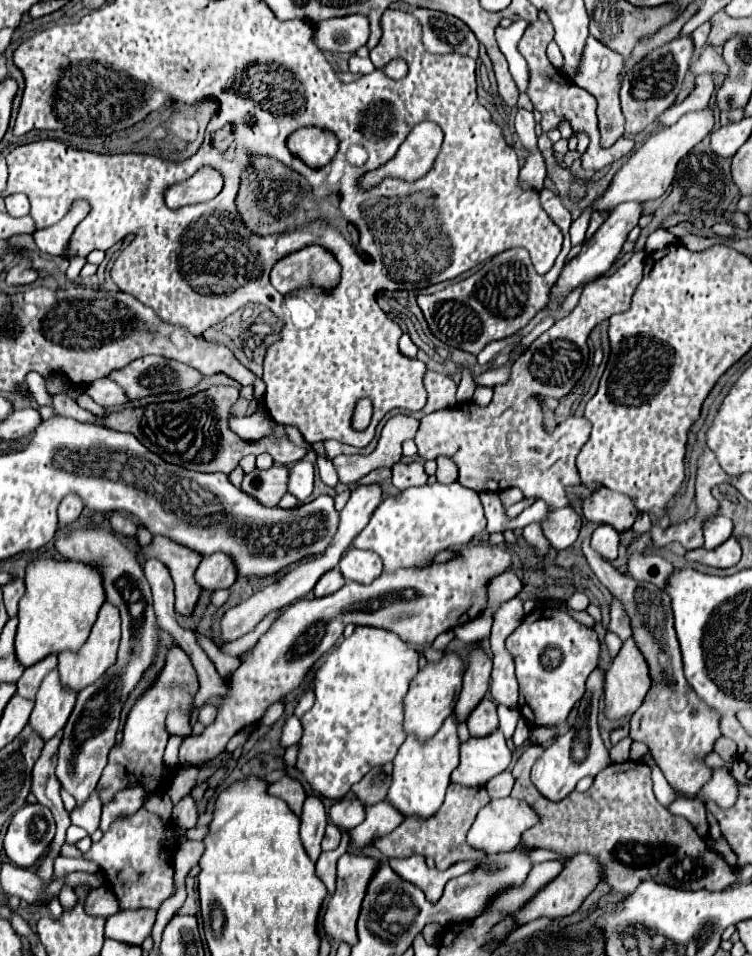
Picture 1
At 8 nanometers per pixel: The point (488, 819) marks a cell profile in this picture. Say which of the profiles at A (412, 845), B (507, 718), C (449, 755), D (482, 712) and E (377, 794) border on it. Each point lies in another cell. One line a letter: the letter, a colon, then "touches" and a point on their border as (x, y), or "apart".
A: touches (469, 829)
B: apart
C: apart
D: apart
E: apart

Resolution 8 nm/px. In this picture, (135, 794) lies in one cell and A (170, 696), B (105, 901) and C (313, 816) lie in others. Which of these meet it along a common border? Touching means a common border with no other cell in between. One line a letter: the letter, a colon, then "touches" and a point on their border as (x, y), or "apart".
A: touches (127, 788)
B: apart
C: apart

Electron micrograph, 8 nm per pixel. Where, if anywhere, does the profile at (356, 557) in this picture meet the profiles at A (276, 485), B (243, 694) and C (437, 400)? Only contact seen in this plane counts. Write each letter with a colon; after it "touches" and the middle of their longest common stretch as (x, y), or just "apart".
A: apart
B: touches (363, 583)
C: apart

